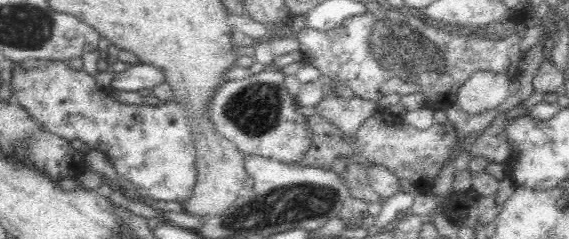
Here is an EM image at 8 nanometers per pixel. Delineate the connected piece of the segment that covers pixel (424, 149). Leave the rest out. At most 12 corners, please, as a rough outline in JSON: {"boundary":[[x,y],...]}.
{"boundary":[[315,113],[303,165],[385,166],[427,195],[455,157],[450,121],[420,130],[367,117],[351,137]]}

